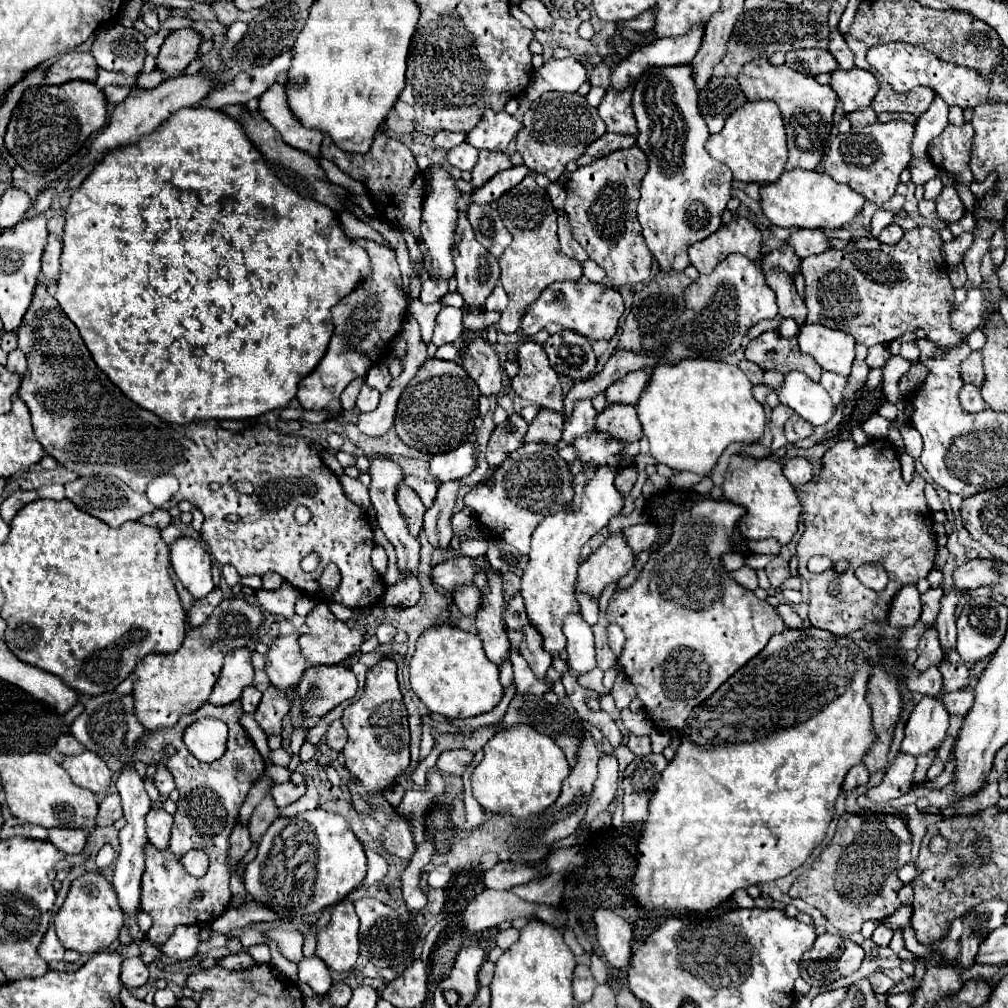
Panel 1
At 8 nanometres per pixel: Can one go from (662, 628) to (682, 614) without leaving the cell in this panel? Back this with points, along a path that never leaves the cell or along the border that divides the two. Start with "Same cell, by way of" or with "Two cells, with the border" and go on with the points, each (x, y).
Same cell, by way of (672, 622)

